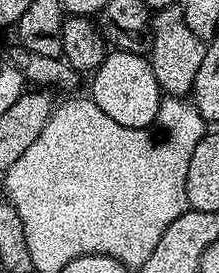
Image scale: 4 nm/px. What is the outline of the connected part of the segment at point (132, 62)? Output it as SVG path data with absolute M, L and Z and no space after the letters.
M118 49L109 51L101 66L95 69L92 79L90 98L113 121L129 129L148 128L154 123L162 101L162 91L149 59L143 53Z

